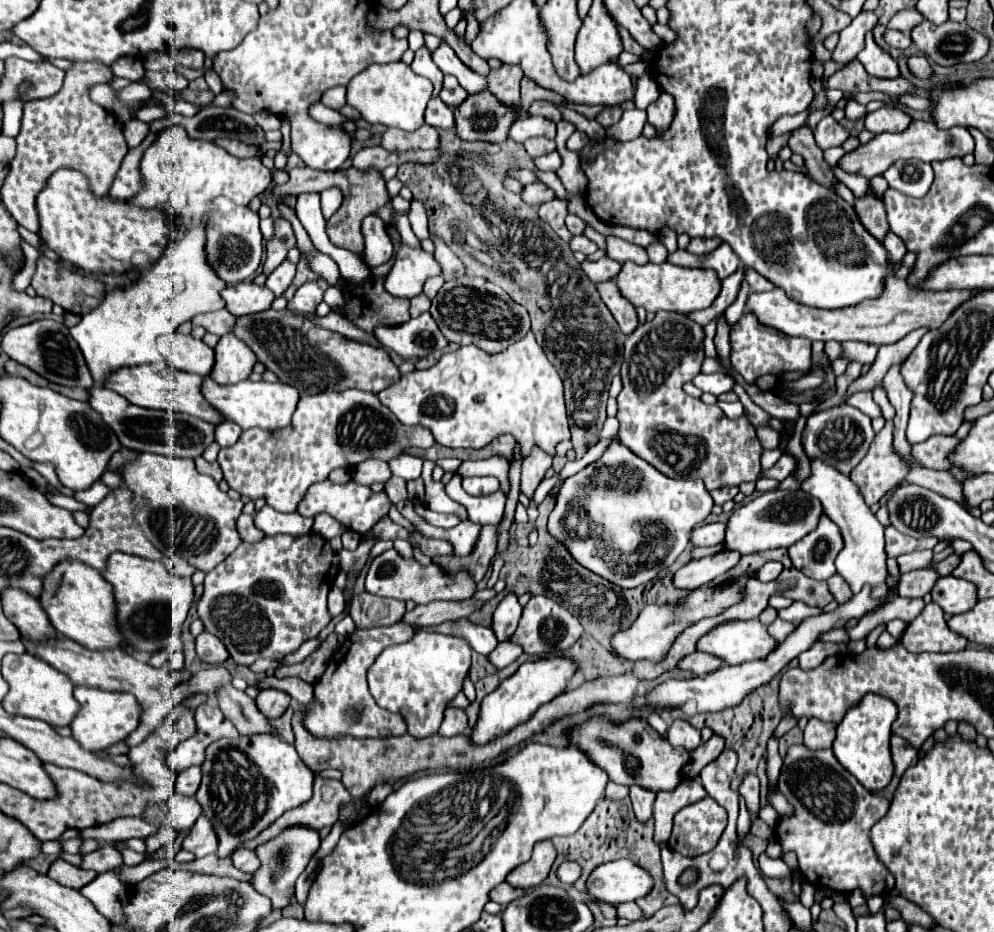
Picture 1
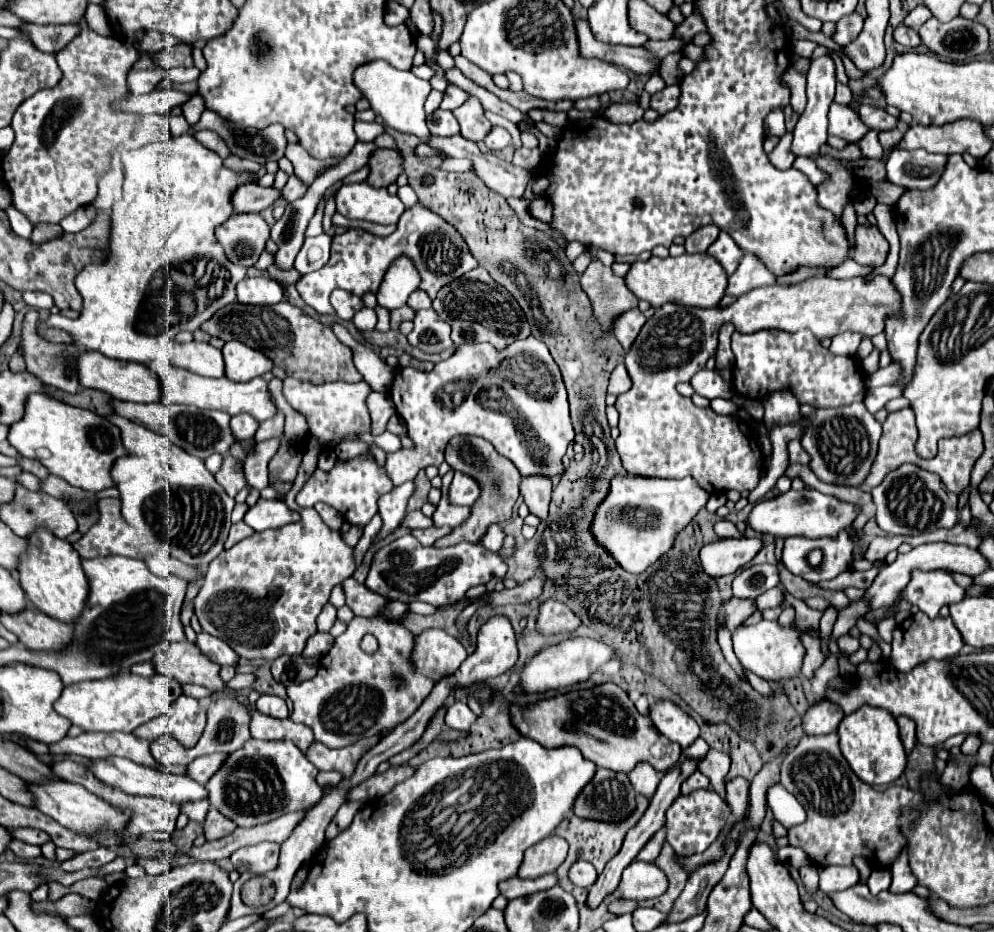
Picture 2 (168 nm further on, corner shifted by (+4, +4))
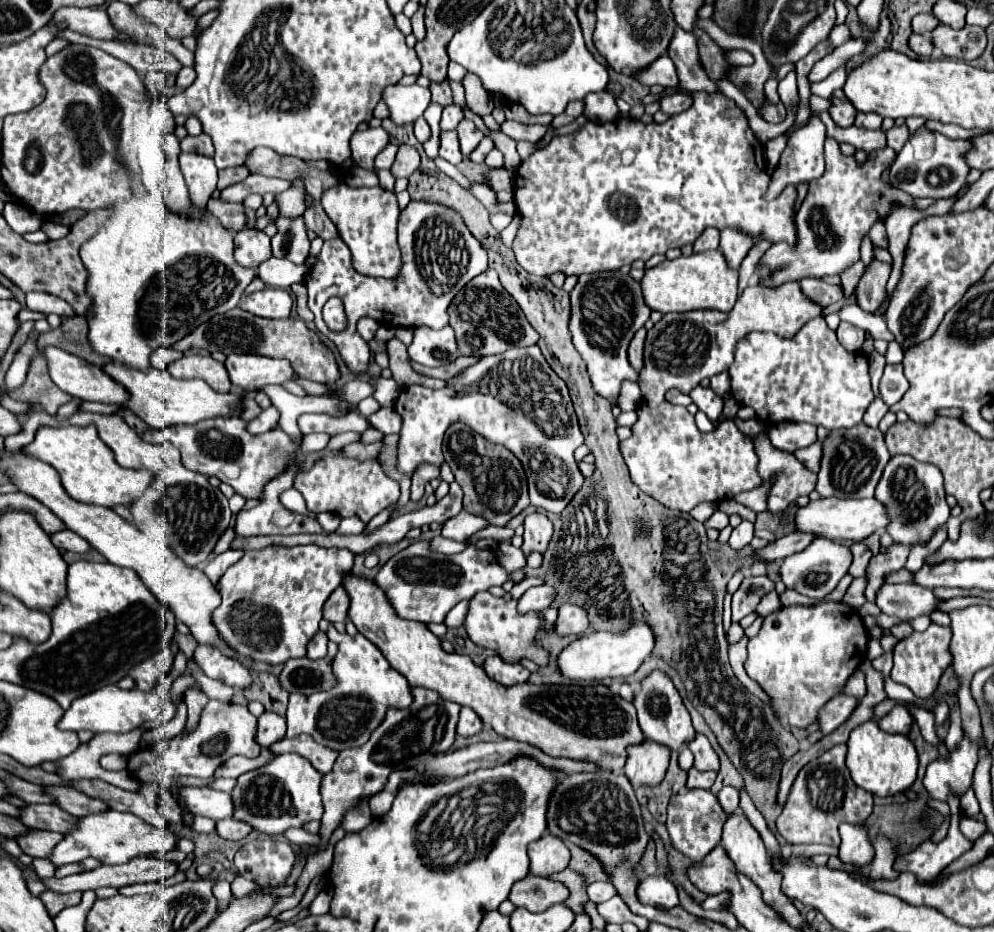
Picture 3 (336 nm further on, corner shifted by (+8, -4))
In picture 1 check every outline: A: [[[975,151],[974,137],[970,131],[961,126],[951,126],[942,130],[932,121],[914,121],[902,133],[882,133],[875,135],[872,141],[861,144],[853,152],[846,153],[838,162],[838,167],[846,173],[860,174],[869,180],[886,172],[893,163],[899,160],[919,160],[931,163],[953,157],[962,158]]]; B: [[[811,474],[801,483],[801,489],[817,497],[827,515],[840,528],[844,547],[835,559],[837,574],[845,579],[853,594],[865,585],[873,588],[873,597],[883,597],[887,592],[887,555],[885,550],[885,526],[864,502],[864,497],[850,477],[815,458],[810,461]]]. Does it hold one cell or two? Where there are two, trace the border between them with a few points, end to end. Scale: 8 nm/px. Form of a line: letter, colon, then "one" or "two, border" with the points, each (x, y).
A: one
B: one

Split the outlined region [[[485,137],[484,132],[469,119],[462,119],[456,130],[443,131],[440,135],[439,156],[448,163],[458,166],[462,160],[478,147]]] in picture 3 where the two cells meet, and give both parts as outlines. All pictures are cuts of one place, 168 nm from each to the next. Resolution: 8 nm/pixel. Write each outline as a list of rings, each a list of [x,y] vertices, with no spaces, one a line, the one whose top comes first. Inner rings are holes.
[[[471,118],[462,119],[455,131],[458,134],[461,153],[465,158],[469,157],[470,153],[478,147],[480,141],[485,137],[484,132],[480,130]]]
[[[443,131],[440,135],[439,156],[448,163],[458,166],[465,159],[461,153],[457,131]]]

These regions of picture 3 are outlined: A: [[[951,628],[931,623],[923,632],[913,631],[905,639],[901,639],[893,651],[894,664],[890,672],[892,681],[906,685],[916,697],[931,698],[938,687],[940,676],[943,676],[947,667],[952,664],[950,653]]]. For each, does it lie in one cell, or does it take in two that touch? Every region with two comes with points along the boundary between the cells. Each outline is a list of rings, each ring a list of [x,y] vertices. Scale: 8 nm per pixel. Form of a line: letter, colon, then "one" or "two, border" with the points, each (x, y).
A: one

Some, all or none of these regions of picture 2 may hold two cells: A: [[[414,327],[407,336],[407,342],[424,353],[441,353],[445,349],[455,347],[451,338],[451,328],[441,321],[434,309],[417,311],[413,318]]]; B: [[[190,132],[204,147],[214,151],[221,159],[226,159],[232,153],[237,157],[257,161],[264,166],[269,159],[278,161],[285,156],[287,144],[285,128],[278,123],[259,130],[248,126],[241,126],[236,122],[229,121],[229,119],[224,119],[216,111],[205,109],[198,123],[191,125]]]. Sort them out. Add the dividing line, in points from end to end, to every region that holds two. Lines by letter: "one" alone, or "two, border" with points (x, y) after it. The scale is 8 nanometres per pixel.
A: one
B: two, border (192, 133), (202, 129), (212, 130), (232, 152)

